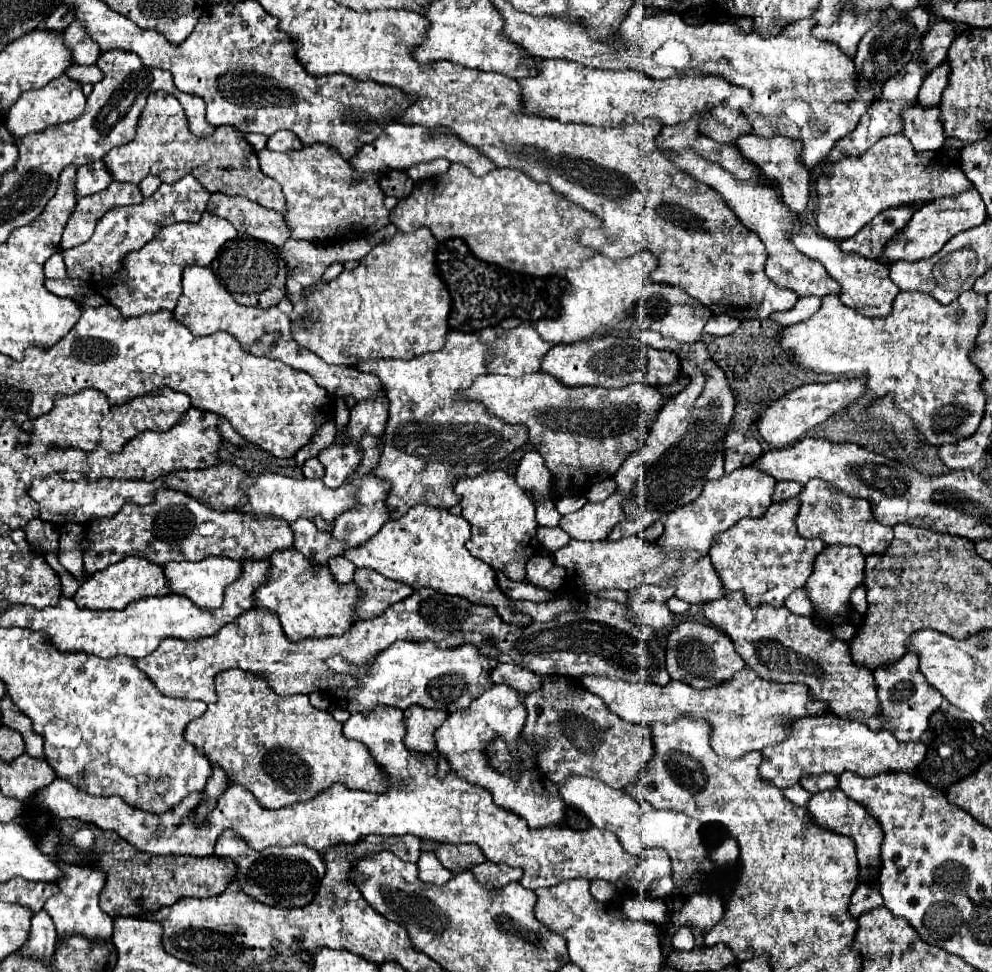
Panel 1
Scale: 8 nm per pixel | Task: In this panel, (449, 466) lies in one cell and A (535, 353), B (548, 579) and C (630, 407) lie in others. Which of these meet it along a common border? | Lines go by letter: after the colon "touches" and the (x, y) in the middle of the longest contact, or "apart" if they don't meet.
A: touches (487, 348)
B: apart
C: touches (488, 410)

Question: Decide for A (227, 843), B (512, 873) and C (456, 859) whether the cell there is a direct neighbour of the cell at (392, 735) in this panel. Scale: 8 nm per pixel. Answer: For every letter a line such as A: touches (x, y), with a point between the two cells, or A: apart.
A: touches (264, 848)
B: touches (509, 865)
C: touches (470, 843)

